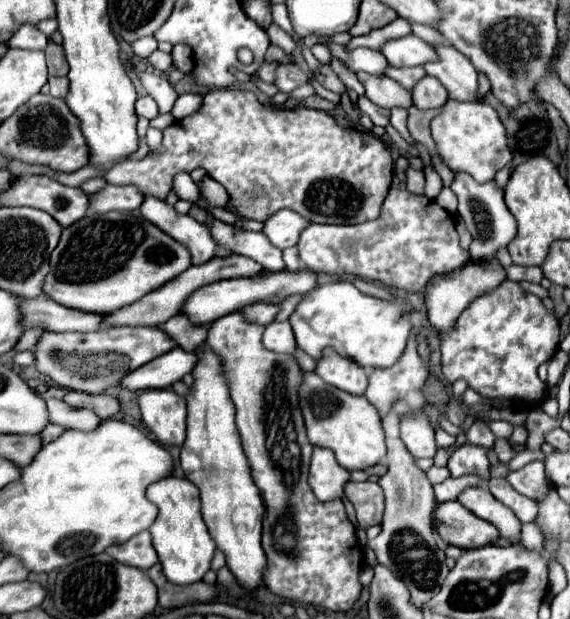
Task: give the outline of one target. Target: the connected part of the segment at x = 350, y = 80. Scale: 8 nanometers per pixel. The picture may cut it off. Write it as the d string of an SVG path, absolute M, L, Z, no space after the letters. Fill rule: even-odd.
M333 58L329 66L331 66L331 70L339 76L339 80L345 84L347 90L355 90L359 96L365 94L365 88L363 88L363 84L357 80L357 76L355 76L353 72L349 72L349 70L347 70L347 68L337 60L337 58Z

